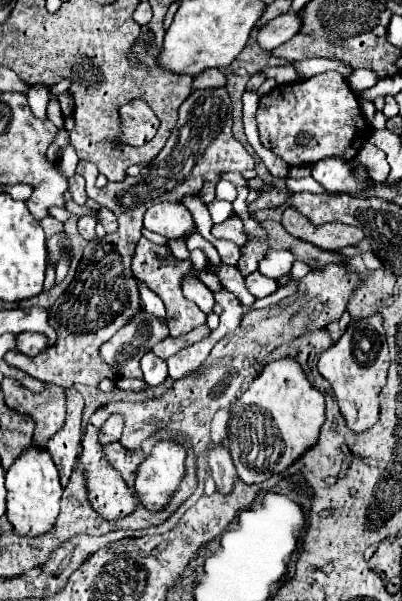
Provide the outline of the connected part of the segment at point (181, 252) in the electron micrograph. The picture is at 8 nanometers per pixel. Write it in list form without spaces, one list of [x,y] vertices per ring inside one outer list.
[[[172,238],[172,240],[168,240],[168,248],[174,252],[174,256],[178,260],[184,260],[188,258],[188,248],[186,248],[186,244],[184,244],[184,240],[180,240],[180,238]]]

